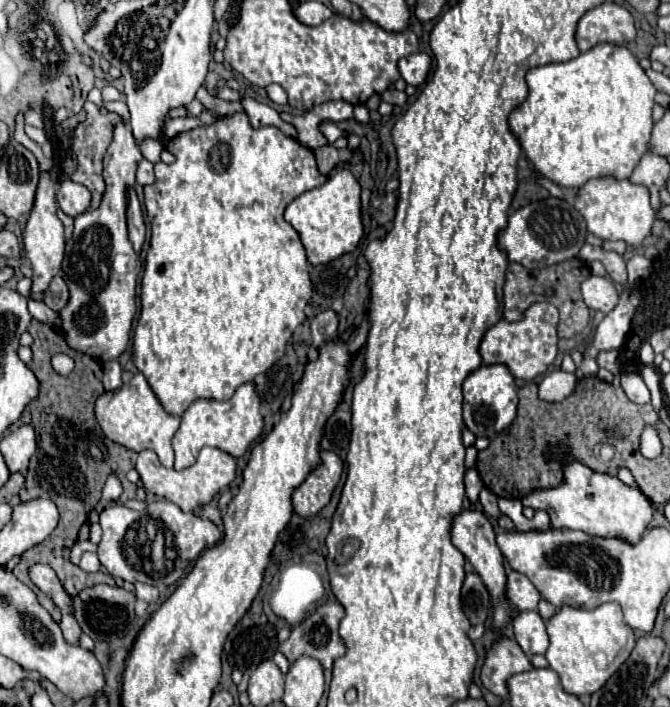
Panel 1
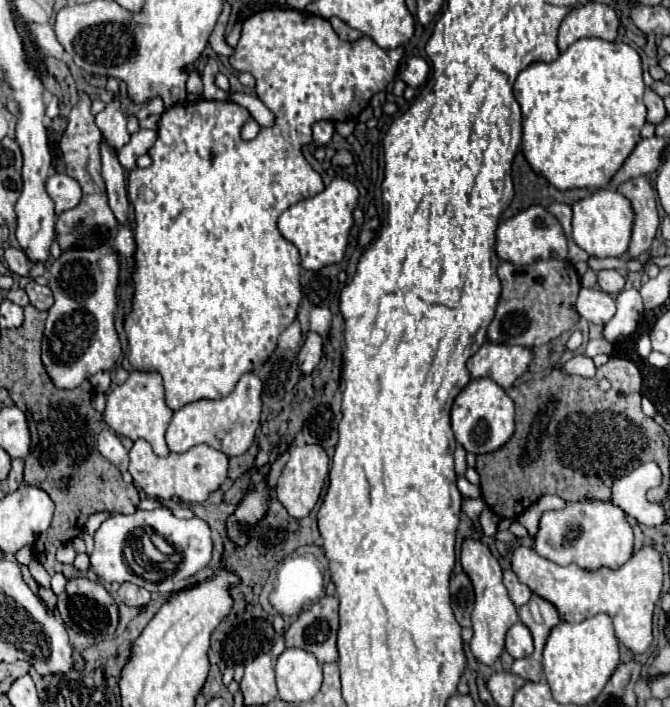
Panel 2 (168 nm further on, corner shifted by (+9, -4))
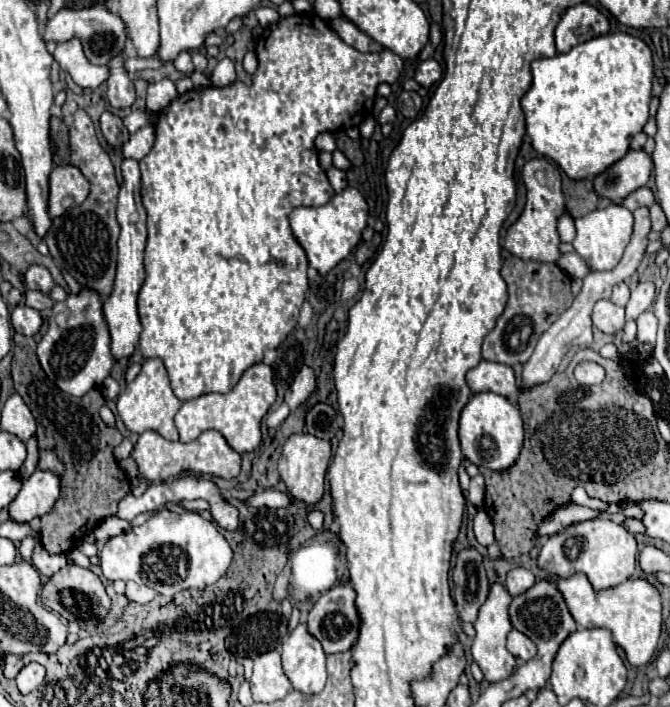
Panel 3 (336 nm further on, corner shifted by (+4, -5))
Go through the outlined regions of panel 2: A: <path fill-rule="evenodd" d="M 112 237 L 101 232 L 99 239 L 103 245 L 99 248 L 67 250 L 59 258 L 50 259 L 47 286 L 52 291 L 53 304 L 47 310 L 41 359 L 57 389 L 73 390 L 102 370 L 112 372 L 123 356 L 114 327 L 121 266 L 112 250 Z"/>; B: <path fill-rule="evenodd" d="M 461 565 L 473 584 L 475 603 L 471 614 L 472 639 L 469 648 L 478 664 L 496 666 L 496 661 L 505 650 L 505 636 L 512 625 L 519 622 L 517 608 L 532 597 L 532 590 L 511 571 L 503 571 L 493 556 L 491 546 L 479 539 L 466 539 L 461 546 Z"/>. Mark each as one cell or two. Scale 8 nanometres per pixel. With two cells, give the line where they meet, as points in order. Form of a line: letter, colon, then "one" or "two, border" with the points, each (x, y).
A: one
B: two, border (503, 571), (502, 583), (507, 596), (516, 608)

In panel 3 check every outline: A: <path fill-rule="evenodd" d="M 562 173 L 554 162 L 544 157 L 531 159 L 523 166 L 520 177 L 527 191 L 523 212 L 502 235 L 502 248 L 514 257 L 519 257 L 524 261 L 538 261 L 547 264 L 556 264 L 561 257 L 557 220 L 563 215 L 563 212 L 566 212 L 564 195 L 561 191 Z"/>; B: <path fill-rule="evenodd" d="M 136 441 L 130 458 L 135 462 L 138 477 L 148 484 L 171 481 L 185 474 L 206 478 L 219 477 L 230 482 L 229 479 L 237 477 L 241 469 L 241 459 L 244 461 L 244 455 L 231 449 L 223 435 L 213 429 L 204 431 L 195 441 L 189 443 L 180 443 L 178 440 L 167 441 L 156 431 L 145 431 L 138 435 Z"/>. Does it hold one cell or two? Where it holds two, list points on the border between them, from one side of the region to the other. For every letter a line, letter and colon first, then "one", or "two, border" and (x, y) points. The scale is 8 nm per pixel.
A: one
B: one

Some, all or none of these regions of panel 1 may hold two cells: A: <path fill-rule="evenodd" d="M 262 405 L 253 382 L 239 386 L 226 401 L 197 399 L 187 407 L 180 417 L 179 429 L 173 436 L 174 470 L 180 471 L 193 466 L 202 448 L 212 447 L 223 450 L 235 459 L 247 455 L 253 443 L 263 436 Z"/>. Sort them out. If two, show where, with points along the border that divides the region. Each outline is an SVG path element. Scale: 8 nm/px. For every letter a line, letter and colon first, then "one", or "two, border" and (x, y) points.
A: one

